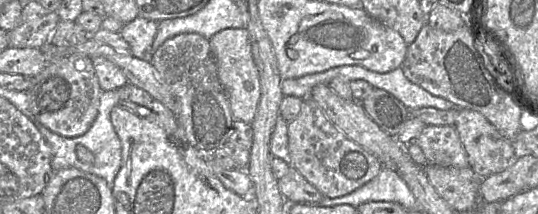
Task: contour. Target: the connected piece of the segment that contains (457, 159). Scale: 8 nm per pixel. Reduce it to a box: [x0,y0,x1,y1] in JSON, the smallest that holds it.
[414,126,469,167]

